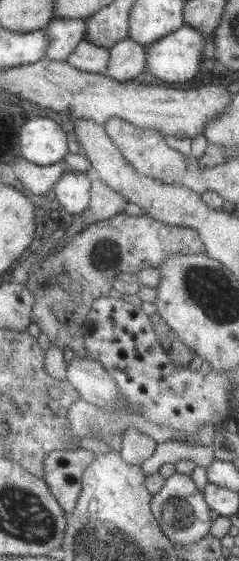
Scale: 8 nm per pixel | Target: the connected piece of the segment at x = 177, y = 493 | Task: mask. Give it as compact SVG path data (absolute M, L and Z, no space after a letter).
M173 473L164 479L162 488L152 495L150 511L157 520L163 535L173 543L187 545L195 543L207 535L210 530L210 507L205 503L203 494L195 488L189 476Z

